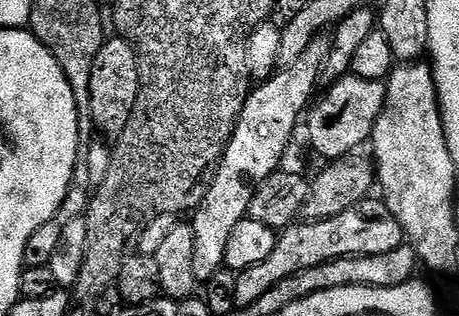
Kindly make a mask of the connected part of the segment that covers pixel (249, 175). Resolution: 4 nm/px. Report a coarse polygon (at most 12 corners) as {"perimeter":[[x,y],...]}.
{"perimeter":[[329,34],[261,80],[192,215],[192,269],[224,266],[232,229],[283,166],[319,90]]}

